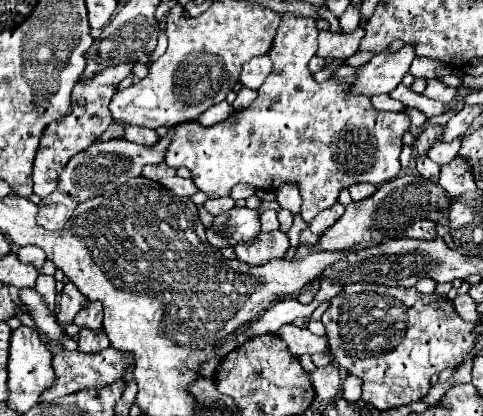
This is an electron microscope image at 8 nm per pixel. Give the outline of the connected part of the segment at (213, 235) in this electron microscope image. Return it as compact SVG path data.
M231 208L229 212L219 214L211 228L207 228L207 240L217 246L235 246L239 242L253 240L261 232L259 212L249 208Z

